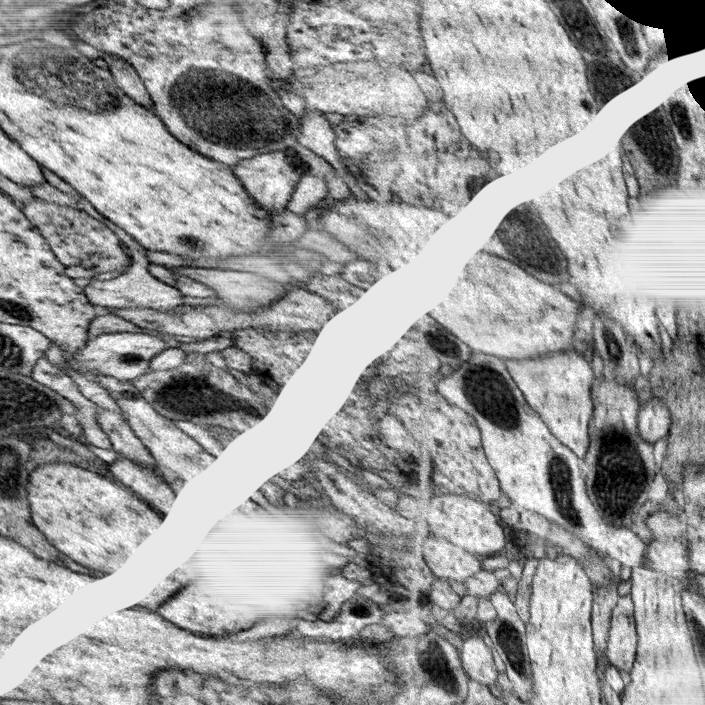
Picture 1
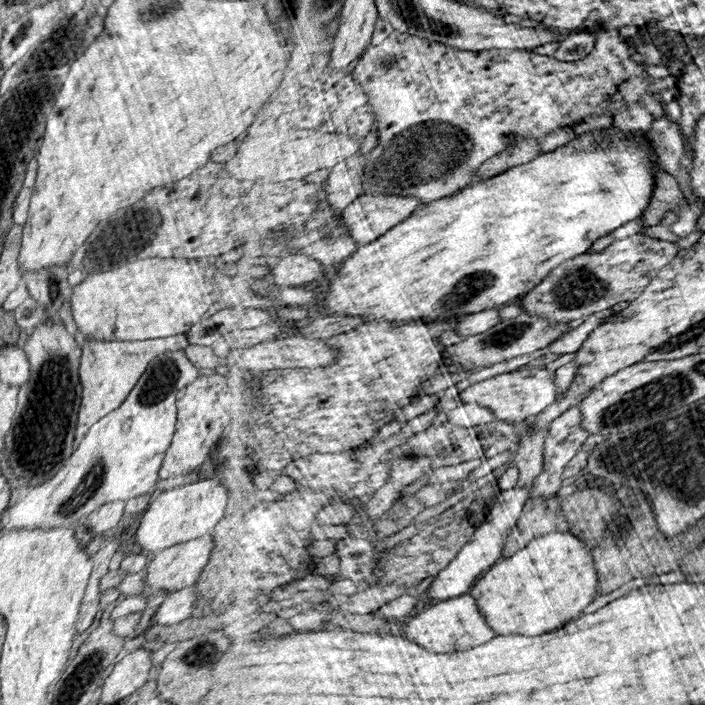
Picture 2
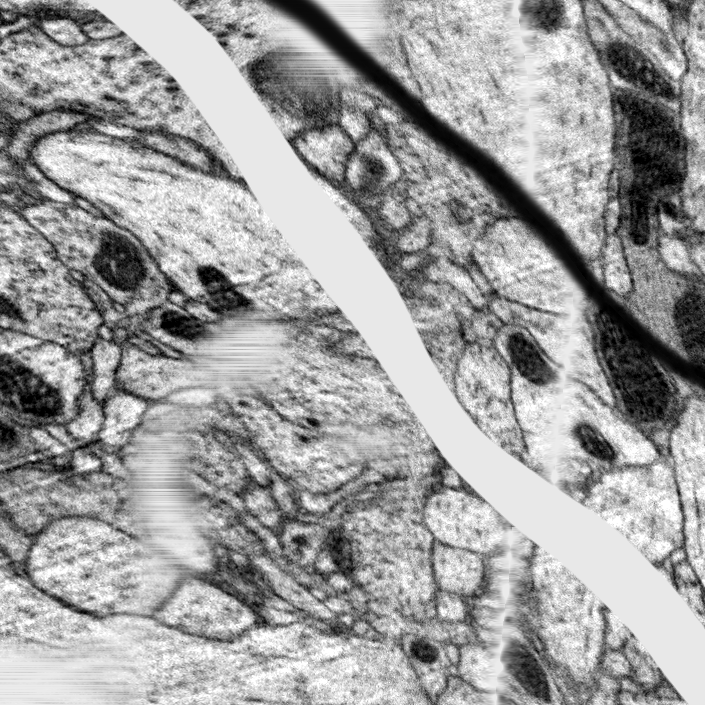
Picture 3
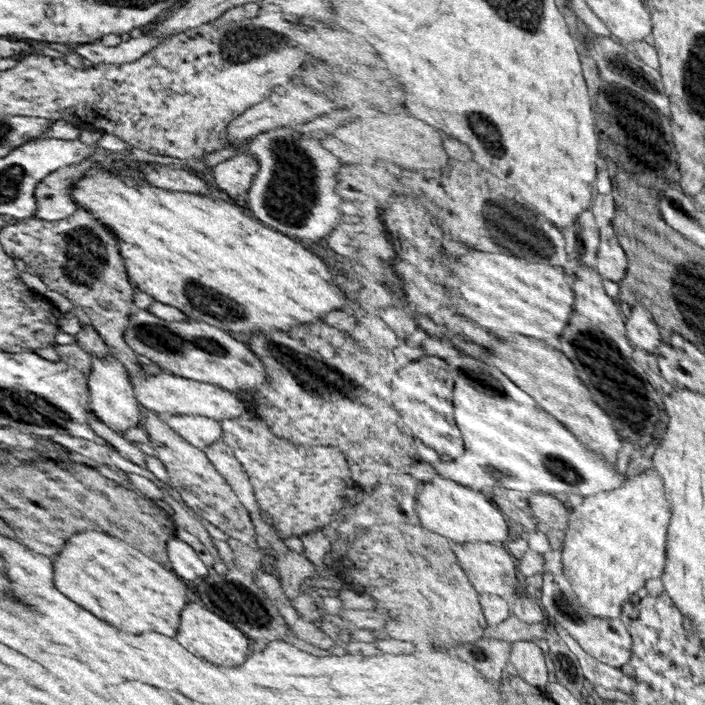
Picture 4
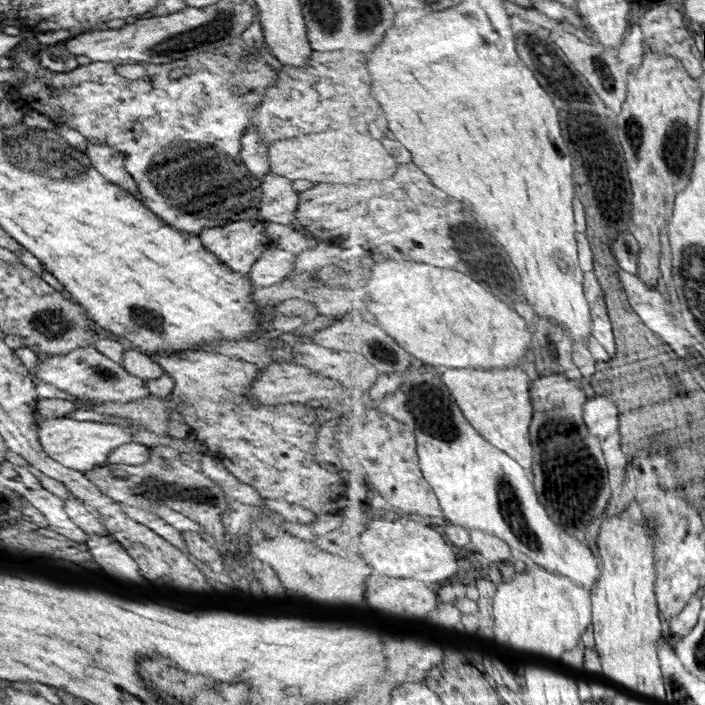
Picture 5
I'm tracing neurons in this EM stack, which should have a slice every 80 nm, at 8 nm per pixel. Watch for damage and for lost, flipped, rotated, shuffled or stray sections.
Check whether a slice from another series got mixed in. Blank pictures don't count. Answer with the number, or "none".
none

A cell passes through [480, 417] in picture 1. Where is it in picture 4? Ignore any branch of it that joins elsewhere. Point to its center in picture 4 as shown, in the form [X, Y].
[516, 444]

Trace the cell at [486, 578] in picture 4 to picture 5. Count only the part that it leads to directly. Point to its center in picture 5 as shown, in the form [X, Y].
[404, 601]

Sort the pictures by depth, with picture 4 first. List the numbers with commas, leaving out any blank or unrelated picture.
4, 3, 2, 5, 1

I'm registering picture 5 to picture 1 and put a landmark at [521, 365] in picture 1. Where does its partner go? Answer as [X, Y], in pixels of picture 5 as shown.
[457, 371]

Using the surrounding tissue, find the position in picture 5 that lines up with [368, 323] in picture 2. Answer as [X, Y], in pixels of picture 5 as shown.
[235, 355]

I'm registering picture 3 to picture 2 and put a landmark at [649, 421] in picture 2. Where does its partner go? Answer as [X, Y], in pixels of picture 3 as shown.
[0, 404]

